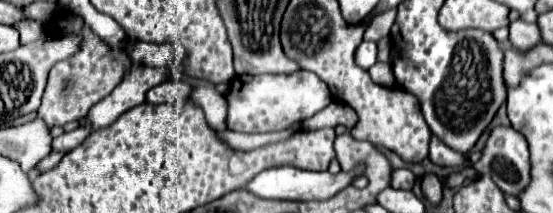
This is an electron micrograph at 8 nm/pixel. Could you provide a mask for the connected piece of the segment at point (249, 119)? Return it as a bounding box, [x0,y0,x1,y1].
[228,70,332,132]

